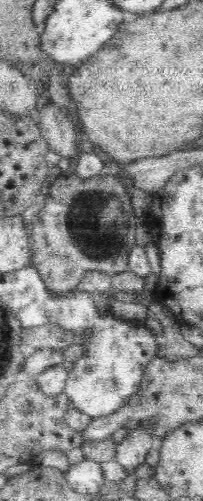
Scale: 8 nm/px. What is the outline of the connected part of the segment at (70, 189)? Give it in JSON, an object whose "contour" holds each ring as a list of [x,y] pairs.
{"contour":[[[75,172],[68,175],[61,173],[53,183],[45,187],[45,192],[48,196],[46,198],[45,206],[42,209],[39,209],[32,218],[30,239],[32,241],[31,264],[40,273],[44,284],[46,287],[48,287],[48,290],[52,291],[52,293],[56,293],[56,295],[63,295],[69,293],[70,291],[77,290],[81,280],[86,276],[87,272],[100,271],[109,275],[113,275],[129,270],[127,267],[129,263],[128,254],[130,254],[132,248],[136,246],[136,238],[134,237],[134,234],[137,216],[135,215],[134,209],[132,208],[131,193],[129,190],[127,190],[127,185],[124,181],[122,181],[122,179],[120,179],[120,176],[116,176],[116,174],[96,175],[84,179],[78,177]]]}

